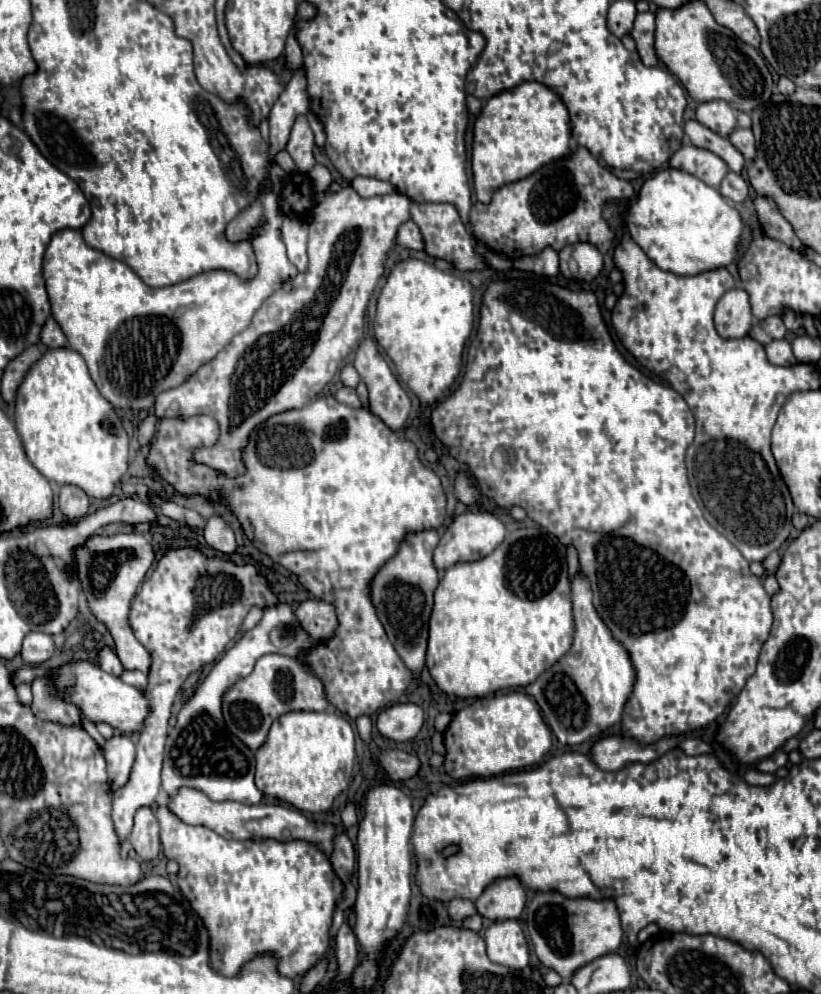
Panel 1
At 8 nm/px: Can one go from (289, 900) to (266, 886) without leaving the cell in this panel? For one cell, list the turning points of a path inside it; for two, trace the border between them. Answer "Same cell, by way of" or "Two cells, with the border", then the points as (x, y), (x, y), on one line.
Same cell, by way of (281, 883)

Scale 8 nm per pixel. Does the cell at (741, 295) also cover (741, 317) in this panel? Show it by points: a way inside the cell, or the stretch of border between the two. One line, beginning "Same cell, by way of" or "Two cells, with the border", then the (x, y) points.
Same cell, by way of (742, 307)

